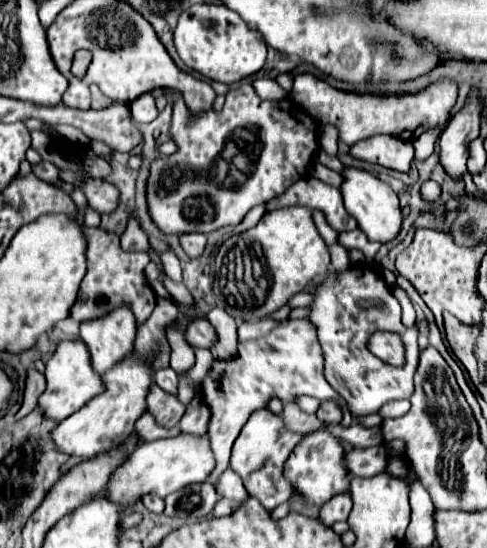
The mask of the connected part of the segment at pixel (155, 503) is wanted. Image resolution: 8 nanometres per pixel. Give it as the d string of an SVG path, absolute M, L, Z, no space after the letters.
M146 494L146 498L142 498L142 504L150 510L150 512L156 512L156 514L162 514L164 512L164 500L162 498L156 498L152 494Z

